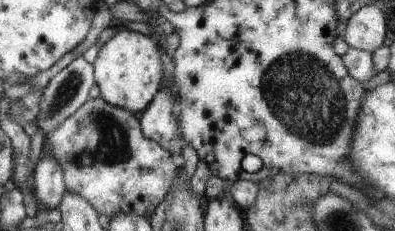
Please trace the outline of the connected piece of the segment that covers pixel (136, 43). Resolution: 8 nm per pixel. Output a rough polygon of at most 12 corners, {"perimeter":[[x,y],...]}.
{"perimeter":[[119,27],[92,65],[95,93],[134,113],[161,88],[153,36]]}

